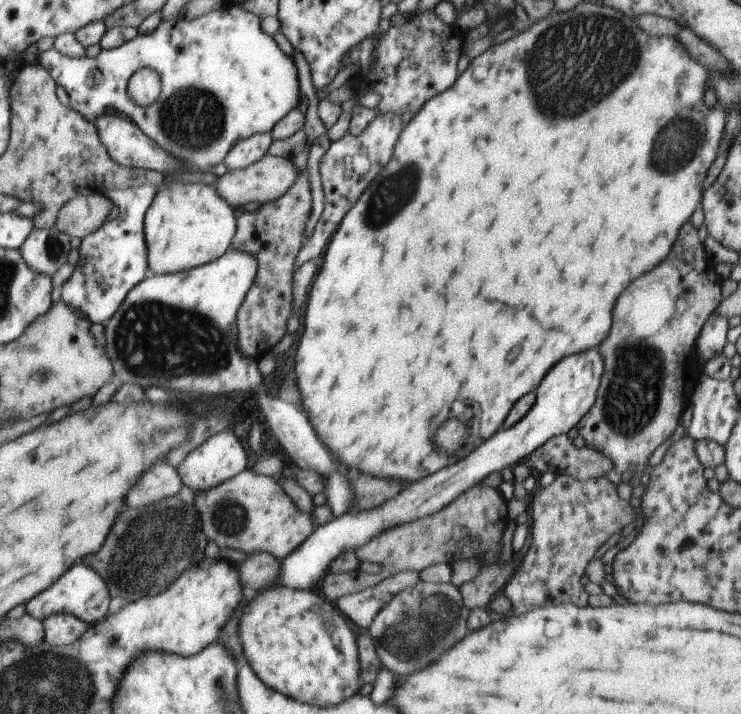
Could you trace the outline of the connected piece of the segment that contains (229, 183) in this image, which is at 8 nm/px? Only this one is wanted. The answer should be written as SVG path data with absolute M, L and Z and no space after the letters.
M267 153L260 161L251 166L227 171L222 177L218 177L212 186L215 192L231 207L245 206L250 202L266 203L282 197L288 188L296 181L297 170L293 166L293 161L279 158Z

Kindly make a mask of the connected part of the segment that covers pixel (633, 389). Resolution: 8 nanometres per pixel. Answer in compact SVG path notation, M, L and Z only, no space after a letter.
M688 220L680 228L679 234L668 256L666 256L653 270L650 270L648 273L644 274L644 276L640 276L638 280L634 280L634 282L624 290L624 294L620 294L620 298L616 300L616 306L614 306L612 330L610 330L608 338L600 344L599 354L603 359L604 369L596 403L582 420L580 420L577 428L579 430L579 435L582 436L586 442L585 446L598 450L606 457L609 457L615 466L614 471L619 475L622 475L627 470L635 470L636 475L640 476L649 470L648 462L650 456L652 456L653 452L661 446L665 440L668 440L668 438L672 436L677 424L681 420L681 415L691 404L692 394L700 380L700 370L698 368L695 344L701 334L704 324L709 320L709 317L714 314L718 304L720 304L723 298L721 284L724 279L716 273L716 262L712 256L707 254L705 244L700 242L698 231L698 229L694 228L692 222Z

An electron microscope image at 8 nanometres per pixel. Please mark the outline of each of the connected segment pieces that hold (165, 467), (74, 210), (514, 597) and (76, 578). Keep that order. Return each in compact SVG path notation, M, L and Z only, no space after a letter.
M156 462L152 470L140 476L140 482L128 492L128 506L138 508L152 502L163 502L167 498L178 497L183 486L179 471L170 463Z
M102 193L78 196L60 210L55 229L70 238L84 239L105 223L114 202Z
M557 474L550 486L540 488L532 504L532 538L526 550L526 556L506 584L504 595L512 604L511 614L526 614L542 606L553 606L571 603L578 607L589 605L589 594L582 586L582 576L585 576L586 567L594 560L599 548L612 536L620 535L629 524L635 523L635 508L629 501L618 496L617 486L608 478L601 476L586 481L574 479L571 475Z
M76 564L72 566L72 570L68 570L68 574L64 574L64 578L60 578L60 582L56 582L56 586L50 586L48 590L44 590L40 598L32 598L32 602L26 604L26 610L32 618L41 621L53 614L74 614L76 618L93 625L106 617L109 604L110 592L108 592L106 580L102 580L90 566Z

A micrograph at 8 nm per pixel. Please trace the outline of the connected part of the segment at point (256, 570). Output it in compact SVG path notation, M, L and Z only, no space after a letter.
M268 553L249 554L242 564L235 563L245 593L270 588L278 580L282 562Z

